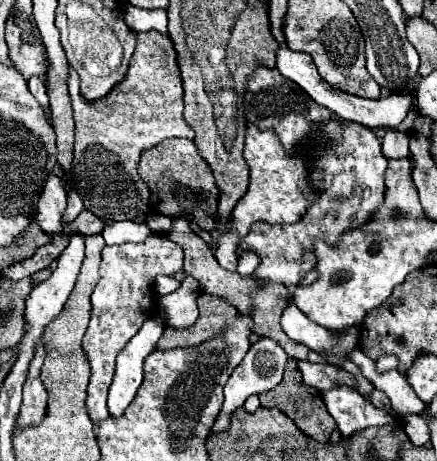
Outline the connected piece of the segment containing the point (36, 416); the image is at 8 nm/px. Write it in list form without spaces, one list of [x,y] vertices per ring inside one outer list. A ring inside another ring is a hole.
[[[38,342],[34,360],[30,362],[28,378],[24,382],[24,402],[22,402],[20,414],[16,418],[16,428],[38,424],[38,422],[42,422],[42,418],[46,414],[46,400],[48,398],[46,398],[46,388],[40,380],[40,368],[44,364],[44,358],[46,358],[44,342]]]

